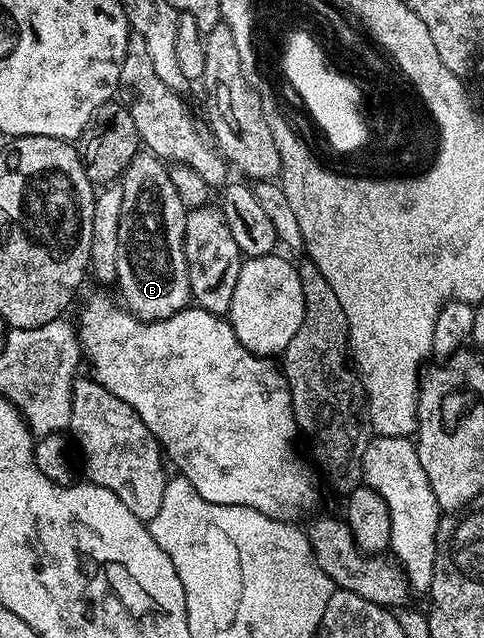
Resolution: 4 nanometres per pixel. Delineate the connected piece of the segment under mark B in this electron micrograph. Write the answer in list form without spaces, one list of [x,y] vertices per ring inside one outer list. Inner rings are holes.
[[[135,155],[123,170],[121,182],[125,201],[121,201],[115,283],[132,315],[148,321],[168,319],[192,302],[183,248],[188,208],[183,206],[177,189],[173,189],[168,164],[157,155]]]

